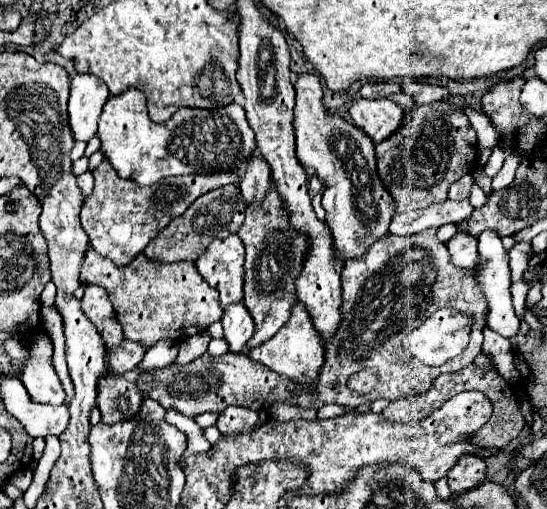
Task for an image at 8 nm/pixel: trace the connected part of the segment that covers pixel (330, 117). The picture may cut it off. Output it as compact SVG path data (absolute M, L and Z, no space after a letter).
M299 74L295 82L295 116L293 116L293 128L297 138L297 158L301 166L307 170L307 174L317 176L325 184L323 192L323 208L327 212L327 224L331 228L337 260L343 262L347 258L361 256L379 236L385 236L389 232L391 218L395 214L395 204L389 196L389 192L383 188L377 168L375 168L375 152L371 138L361 132L357 126L345 122L339 114L329 114L323 104L323 88L315 74Z

